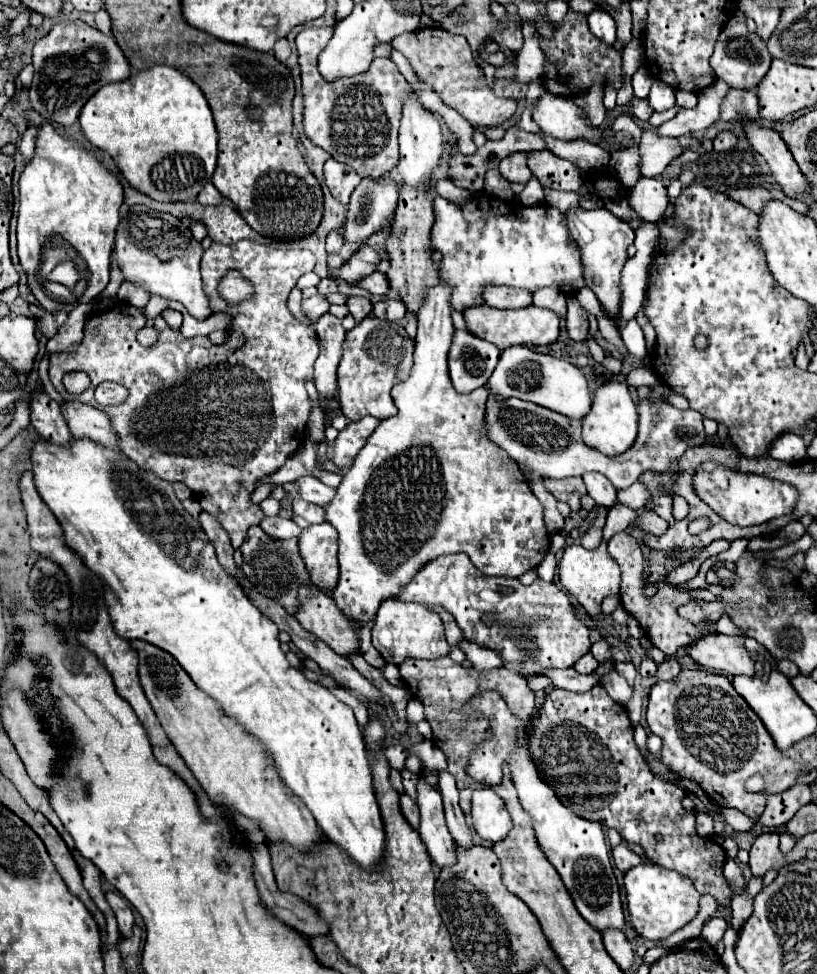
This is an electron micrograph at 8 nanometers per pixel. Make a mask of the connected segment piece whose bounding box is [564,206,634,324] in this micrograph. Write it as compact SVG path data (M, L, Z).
M574 206L570 210L564 212L566 216L566 228L568 228L568 238L578 246L580 250L580 264L584 270L584 282L586 286L596 294L602 310L606 316L610 316L616 324L620 322L620 300L622 300L622 292L620 292L620 272L628 260L626 248L634 242L634 232L632 228L618 220L616 216L612 216L610 212L606 212L606 208L602 210L584 210L580 206Z

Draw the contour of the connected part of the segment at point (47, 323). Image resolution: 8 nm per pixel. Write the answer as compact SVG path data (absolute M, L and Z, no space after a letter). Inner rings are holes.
M30 306L30 312L32 312L32 316L36 318L36 320L40 320L40 332L46 336L46 338L52 338L56 332L58 332L58 328L66 322L66 314L50 314L50 312L46 312L46 310L42 310L42 308L38 308L38 306Z

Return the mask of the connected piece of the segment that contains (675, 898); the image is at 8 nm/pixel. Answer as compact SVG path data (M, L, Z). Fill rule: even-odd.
M644 862L636 868L630 868L624 874L624 888L626 888L626 904L630 914L630 924L636 934L644 940L658 942L686 926L698 914L698 900L700 892L694 888L690 878L666 870L654 862Z

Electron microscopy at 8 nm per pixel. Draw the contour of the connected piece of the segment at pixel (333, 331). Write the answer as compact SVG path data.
M326 314L322 320L316 320L316 332L320 340L320 356L314 364L314 380L320 400L336 400L338 398L338 378L336 368L342 358L342 342L346 330L342 328L342 320Z

